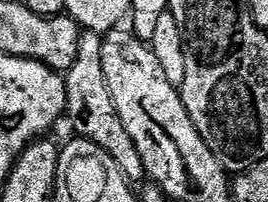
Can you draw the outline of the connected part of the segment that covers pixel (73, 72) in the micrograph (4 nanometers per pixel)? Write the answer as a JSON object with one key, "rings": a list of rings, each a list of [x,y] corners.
{"rings":[[[84,31],[78,41],[78,57],[74,57],[74,65],[64,75],[66,85],[66,123],[73,127],[75,134],[81,139],[94,141],[118,165],[125,179],[133,185],[145,182],[146,176],[142,157],[130,141],[130,133],[126,133],[126,125],[122,125],[122,117],[118,117],[118,109],[114,105],[114,97],[110,97],[110,85],[106,85],[106,73],[102,73],[102,37],[93,31]]]}

